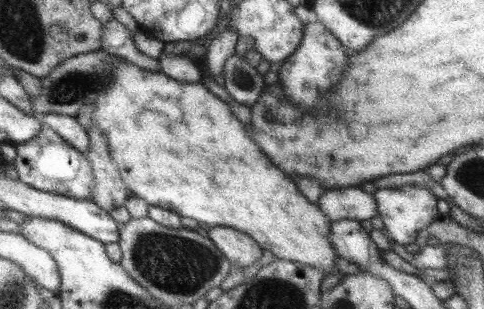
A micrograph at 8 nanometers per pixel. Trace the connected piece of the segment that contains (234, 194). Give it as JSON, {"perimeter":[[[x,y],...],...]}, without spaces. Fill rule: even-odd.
{"perimeter":[[[118,61],[116,65],[110,67],[110,82],[107,88],[99,94],[93,104],[94,109],[91,114],[91,122],[106,138],[110,159],[114,162],[115,168],[120,173],[120,178],[122,178],[131,194],[142,198],[149,205],[159,206],[160,208],[164,208],[164,210],[178,214],[180,217],[193,219],[195,222],[205,224],[208,227],[222,226],[234,228],[256,241],[263,251],[270,251],[276,259],[288,260],[322,269],[324,275],[341,273],[345,278],[344,272],[340,272],[340,270],[334,268],[336,261],[338,261],[338,254],[332,248],[332,242],[329,240],[329,220],[318,208],[318,205],[312,204],[296,188],[294,181],[289,176],[278,171],[278,168],[275,168],[267,160],[267,157],[258,149],[256,142],[247,136],[245,126],[240,124],[236,116],[230,112],[231,108],[229,104],[219,100],[201,83],[180,83],[160,71],[140,69],[129,62]]]}

